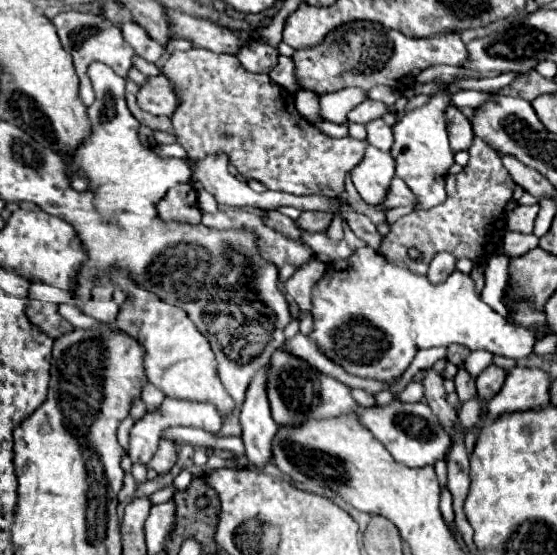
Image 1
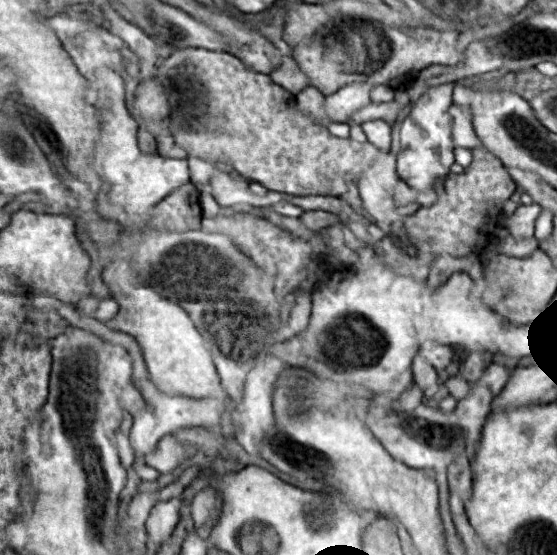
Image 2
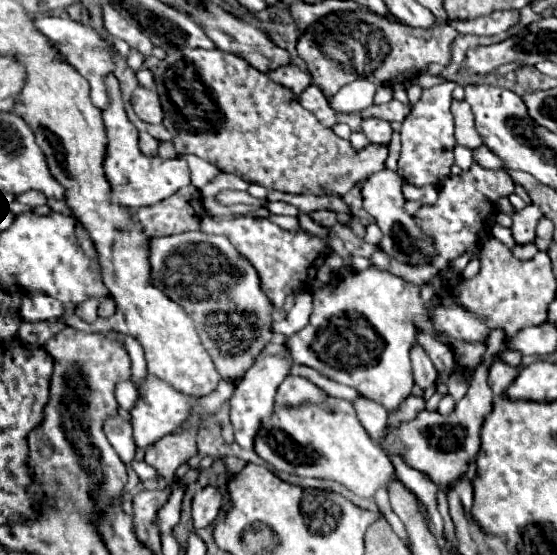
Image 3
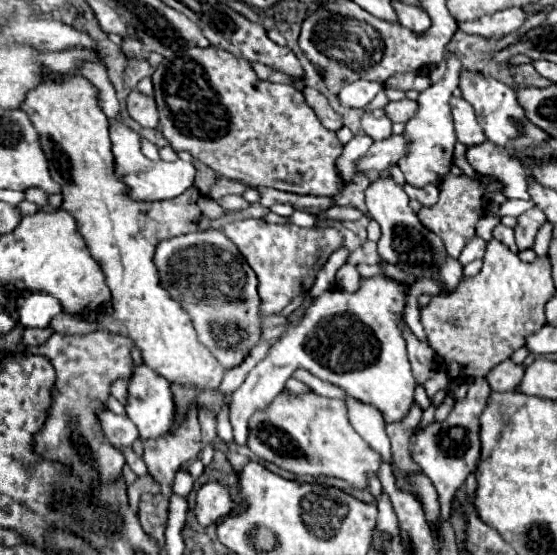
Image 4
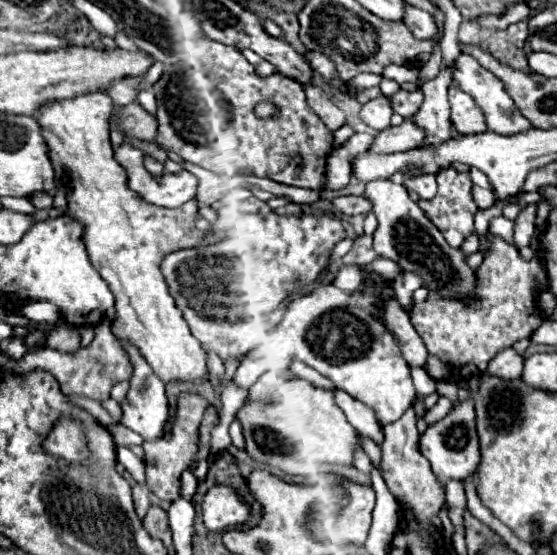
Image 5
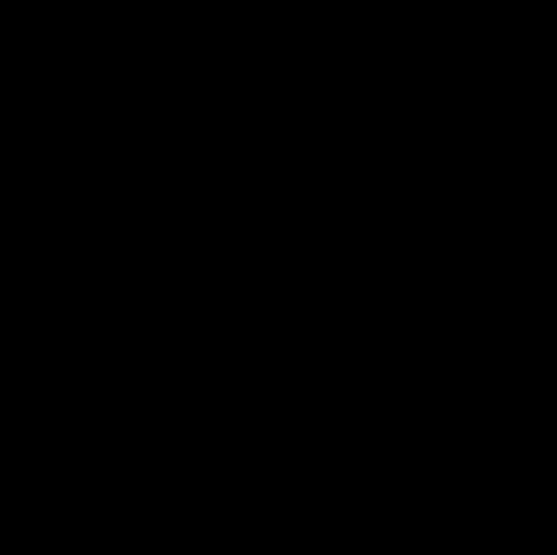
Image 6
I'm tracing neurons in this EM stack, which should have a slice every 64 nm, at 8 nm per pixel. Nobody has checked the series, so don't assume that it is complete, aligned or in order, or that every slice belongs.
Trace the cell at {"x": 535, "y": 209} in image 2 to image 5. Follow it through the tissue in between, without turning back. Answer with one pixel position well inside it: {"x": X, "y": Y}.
{"x": 525, "y": 224}

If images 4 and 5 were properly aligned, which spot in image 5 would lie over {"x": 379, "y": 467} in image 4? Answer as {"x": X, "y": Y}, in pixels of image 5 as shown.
{"x": 377, "y": 459}

